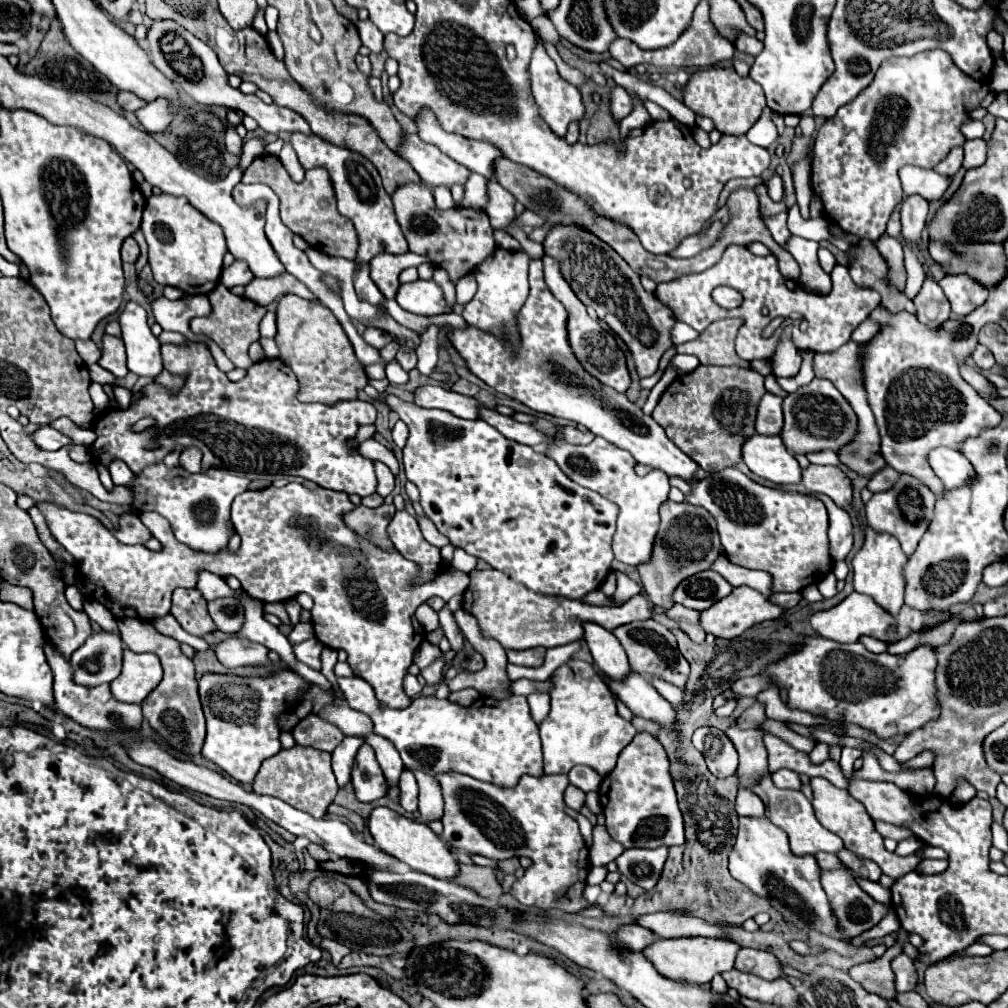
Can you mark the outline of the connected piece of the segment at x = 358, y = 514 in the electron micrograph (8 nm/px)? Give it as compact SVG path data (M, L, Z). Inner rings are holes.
M384 502L378 508L368 508L368 506L356 506L354 510L344 514L344 524L354 530L360 538L372 542L374 546L382 550L392 550L394 544L386 532L392 516L394 516L394 506L390 502Z

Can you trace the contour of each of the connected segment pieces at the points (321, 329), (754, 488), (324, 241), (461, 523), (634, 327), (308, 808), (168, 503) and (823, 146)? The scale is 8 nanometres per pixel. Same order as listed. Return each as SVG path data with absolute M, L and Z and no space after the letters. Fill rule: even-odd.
M286 294L276 308L276 326L278 332L274 340L280 348L280 360L290 366L300 384L304 384L298 392L300 402L334 404L338 400L354 400L356 392L366 386L368 378L364 374L364 366L356 360L354 350L348 344L348 336L336 316L320 302Z
M726 468L722 472L716 472L710 478L698 480L694 484L692 494L686 500L706 508L716 518L718 534L720 534L728 560L744 568L764 570L772 574L774 592L798 592L810 584L818 584L832 570L832 556L830 556L828 534L826 534L828 514L826 514L824 504L812 496L798 494L798 492L786 492L780 488L766 488L766 486L752 482L738 468Z
M258 156L242 176L244 184L254 184L262 182L270 186L278 198L280 198L280 216L282 222L298 236L302 236L312 248L328 254L328 256L342 256L346 260L356 258L356 230L354 224L340 216L336 208L336 198L334 198L334 188L330 182L330 176L324 168L314 168L306 172L306 178L302 182L294 182L286 168L280 164L276 156Z
M386 394L384 404L398 412L400 420L410 428L404 446L406 478L418 486L426 516L448 536L452 546L460 546L468 554L486 560L492 568L536 594L580 600L602 586L614 560L610 542L616 532L616 504L572 482L550 456L504 438L484 420L464 420L452 412L426 410L394 394Z
M556 224L548 230L544 242L544 254L552 256L560 262L562 268L562 276L564 280L570 284L570 288L574 290L574 294L590 308L594 308L596 316L606 322L610 326L610 330L620 336L624 340L624 344L628 346L632 360L636 364L636 372L640 378L648 378L658 370L658 362L662 358L662 354L672 348L672 338L670 338L670 330L676 324L672 310L664 308L664 304L660 304L656 300L654 294L648 294L642 284L640 284L640 276L628 266L628 262L624 262L624 258L612 248L608 246L604 240L600 240L598 236L592 236L590 230L582 228L580 224Z
M300 744L292 746L290 750L280 750L278 754L262 762L252 788L256 794L280 798L294 808L308 812L314 818L322 818L338 792L336 776L332 772L332 756L330 752L322 752L312 746L300 746Z
M154 464L144 468L140 476L130 484L134 490L132 508L136 512L154 510L164 516L178 542L198 550L216 554L228 546L234 530L230 526L230 506L232 500L248 490L250 480L244 476L234 476L226 470L212 470L208 474L190 474L184 468L166 468L164 464Z
M932 50L912 58L888 58L880 64L874 80L864 88L850 104L844 104L836 116L828 118L816 134L814 162L812 162L812 190L824 202L824 216L830 222L840 224L844 232L852 232L858 238L878 240L890 214L904 199L898 172L902 166L912 164L920 168L934 168L942 162L952 148L964 146L966 138L960 126L970 120L970 112L980 108L988 84L966 76L946 52Z

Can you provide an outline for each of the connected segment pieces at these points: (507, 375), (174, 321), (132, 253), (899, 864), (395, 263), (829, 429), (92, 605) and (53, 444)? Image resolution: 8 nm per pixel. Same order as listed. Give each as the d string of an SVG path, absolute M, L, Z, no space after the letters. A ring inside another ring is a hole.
M530 260L530 280L530 296L518 316L518 328L522 336L518 354L514 354L508 344L494 340L492 334L480 332L472 326L450 332L450 342L466 360L472 374L476 374L496 392L526 404L534 412L544 412L586 426L592 434L606 438L622 450L628 450L638 464L652 466L668 476L678 476L694 484L694 476L700 466L678 446L674 446L674 442L670 442L664 428L656 424L652 416L642 414L642 410L624 394L612 392L612 388L600 384L596 378L588 376L584 368L580 368L566 340L568 314L544 284L542 260Z
M164 296L156 298L150 302L152 306L152 314L156 318L156 322L164 328L164 330L172 330L172 332L180 332L193 342L205 342L209 338L204 335L193 335L188 322L194 316L210 316L212 308L206 296L190 296L184 300L168 300Z
M126 238L122 244L122 260L124 262L136 262L140 256L140 248L134 238Z
M812 778L810 786L812 786L812 792L814 792L812 806L816 810L816 816L818 816L820 824L824 828L830 828L832 832L836 832L844 840L848 850L852 850L852 852L856 852L856 854L860 854L864 858L874 860L882 868L882 872L886 872L892 878L900 878L908 870L914 870L918 866L918 862L922 860L918 854L910 854L910 856L902 858L902 856L896 856L896 854L892 854L892 852L888 852L884 848L884 838L876 832L874 822L868 816L864 804L860 804L848 790L840 790L840 788L836 788L834 784L830 784L824 778Z
M406 252L406 254L380 254L376 258L370 260L370 278L376 282L376 286L380 288L380 292L386 298L394 298L398 292L398 274L404 268L410 266L418 266L426 262L426 256L418 256L414 252Z
M814 378L808 386L802 386L784 398L784 428L780 436L788 452L794 456L822 450L840 452L858 436L858 418L850 402L844 400L830 380Z
M86 598L86 600L84 600L84 610L86 610L86 614L90 616L90 620L96 622L102 630L119 634L117 620L114 620L114 616L112 616L100 602Z
M40 426L36 432L30 434L30 438L32 438L32 442L34 442L40 450L58 450L58 448L70 444L68 436L56 432L56 430L50 428L50 426Z

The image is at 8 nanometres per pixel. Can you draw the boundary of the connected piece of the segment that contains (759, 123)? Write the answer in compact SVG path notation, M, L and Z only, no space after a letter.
M766 106L760 114L760 118L754 122L754 126L748 130L746 138L756 144L756 146L772 146L776 140L778 140L778 130L776 130L776 124L772 122L772 110Z

